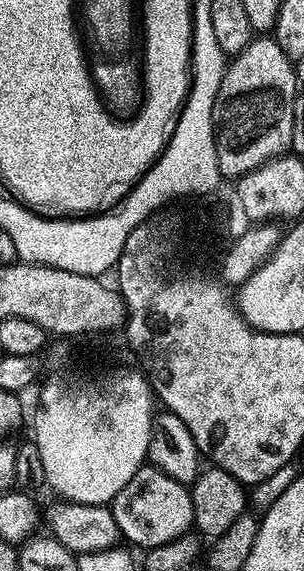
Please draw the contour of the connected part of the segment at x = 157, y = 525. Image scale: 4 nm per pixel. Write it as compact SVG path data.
M148 463L142 465L139 471L135 471L131 483L127 483L127 487L123 487L123 491L113 497L111 508L118 534L124 540L126 537L130 546L138 545L138 550L141 551L171 543L171 539L177 539L179 535L194 528L192 492L175 479L171 479L171 475Z

